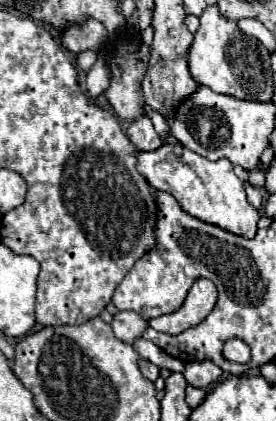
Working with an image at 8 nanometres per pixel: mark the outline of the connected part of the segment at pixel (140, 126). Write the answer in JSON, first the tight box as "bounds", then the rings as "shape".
{"bounds":[126,115,164,151],"shape":[[[142,115],[140,119],[132,121],[128,125],[126,135],[128,135],[128,139],[132,141],[132,145],[138,151],[154,151],[154,149],[158,149],[164,143],[160,139],[160,135],[154,131],[154,125],[152,125],[152,121],[150,121],[148,115]]]}

